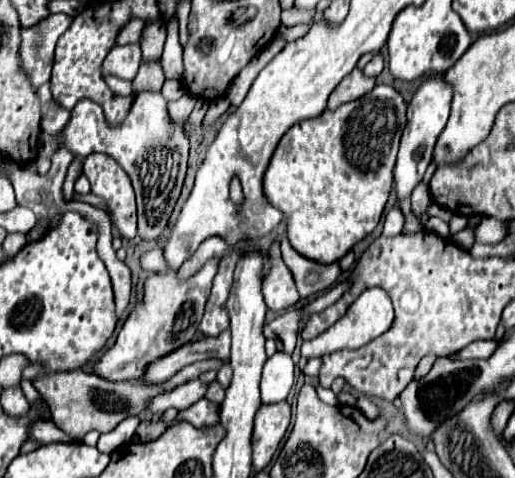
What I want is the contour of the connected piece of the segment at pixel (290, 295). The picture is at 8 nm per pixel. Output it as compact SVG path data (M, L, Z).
M275 244L271 248L271 264L273 264L273 268L263 282L263 300L269 310L281 312L299 302L299 292L295 288L289 268L281 260L279 244Z

